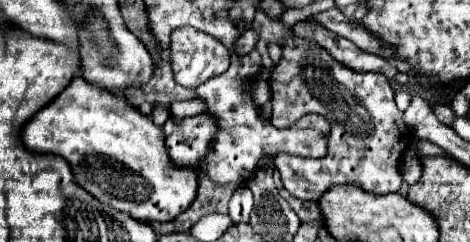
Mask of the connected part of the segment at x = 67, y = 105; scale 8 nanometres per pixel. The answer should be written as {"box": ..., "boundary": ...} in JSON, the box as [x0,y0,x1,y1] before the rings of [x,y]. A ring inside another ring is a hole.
{"box":[21,75,197,223],"boundary":[[[81,75],[73,77],[71,83],[69,83],[51,103],[47,103],[43,109],[39,109],[39,111],[23,125],[21,131],[23,131],[23,133],[21,133],[21,143],[25,145],[27,151],[39,153],[39,155],[59,155],[59,157],[63,157],[63,159],[69,163],[71,173],[73,173],[73,177],[75,177],[75,183],[77,183],[79,187],[83,187],[87,193],[91,193],[99,203],[109,205],[109,207],[113,207],[113,209],[117,209],[117,211],[123,211],[123,213],[135,217],[137,221],[145,221],[145,223],[147,223],[147,219],[149,219],[149,221],[171,221],[171,219],[175,219],[181,211],[185,211],[185,209],[191,205],[191,201],[195,199],[195,193],[197,193],[197,173],[191,173],[191,169],[175,169],[175,165],[171,165],[171,159],[167,157],[167,151],[163,144],[163,129],[161,129],[159,125],[155,125],[155,123],[151,121],[151,117],[143,115],[139,109],[135,109],[133,105],[127,105],[127,103],[125,103],[125,97],[115,97],[113,93],[107,93],[105,89],[99,89],[97,85],[91,85],[91,83],[85,81]]]}

